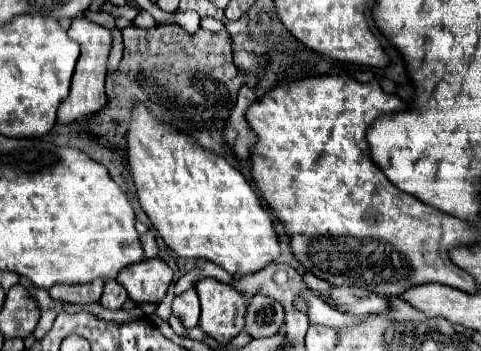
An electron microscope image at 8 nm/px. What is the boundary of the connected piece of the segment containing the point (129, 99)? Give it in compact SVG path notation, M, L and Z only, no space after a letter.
M156 24L154 28L148 28L148 30L138 28L138 26L128 26L122 30L122 36L124 36L124 58L122 58L120 66L112 74L108 74L108 78L106 78L108 104L100 112L96 112L94 116L76 120L74 124L80 124L82 130L86 134L90 134L92 138L96 138L102 146L126 150L126 134L128 134L128 126L132 120L132 106L140 102L152 112L152 116L158 122L166 122L168 126L174 126L174 130L188 134L194 142L198 142L198 146L224 156L234 166L238 166L242 170L242 174L250 180L248 166L242 166L222 142L224 120L226 120L232 104L236 102L240 86L246 84L246 86L254 88L258 82L256 76L250 76L250 72L240 72L236 68L236 64L232 60L230 32L228 30L210 32L210 30L200 28L198 32L190 34L184 28L180 28L178 24Z

